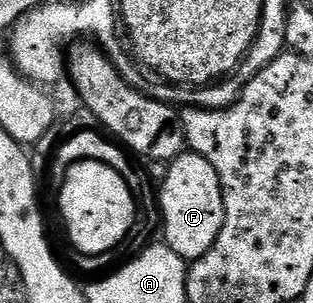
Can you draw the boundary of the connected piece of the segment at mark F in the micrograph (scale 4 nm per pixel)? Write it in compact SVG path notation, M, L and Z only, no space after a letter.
M185 151L166 166L163 186L157 189L157 208L161 214L162 240L174 253L190 263L201 259L213 247L225 219L223 188L213 163L201 155Z

